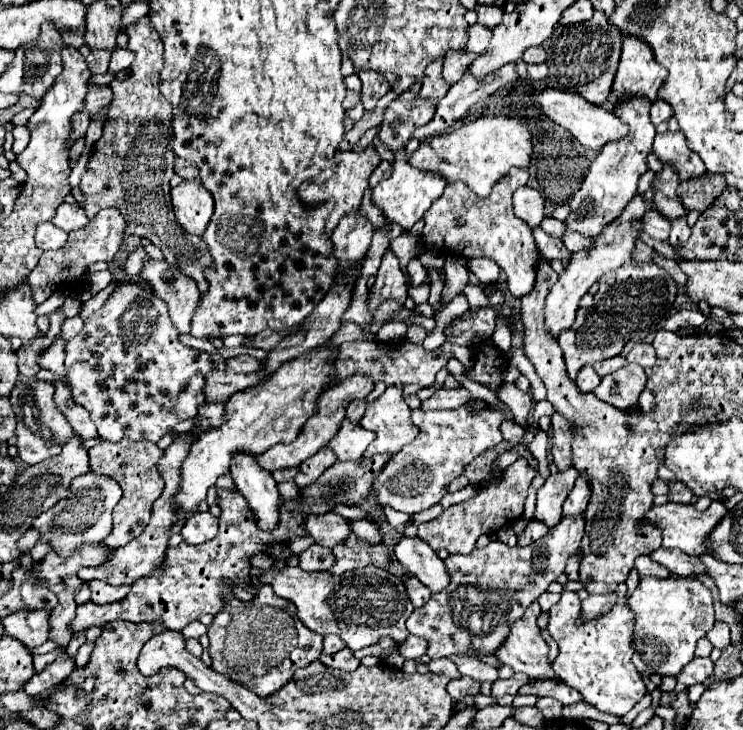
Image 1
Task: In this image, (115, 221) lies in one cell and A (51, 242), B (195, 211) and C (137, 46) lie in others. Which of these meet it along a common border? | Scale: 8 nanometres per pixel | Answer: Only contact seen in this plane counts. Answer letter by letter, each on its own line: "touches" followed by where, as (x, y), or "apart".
A: touches (60, 247)
B: apart
C: touches (119, 213)

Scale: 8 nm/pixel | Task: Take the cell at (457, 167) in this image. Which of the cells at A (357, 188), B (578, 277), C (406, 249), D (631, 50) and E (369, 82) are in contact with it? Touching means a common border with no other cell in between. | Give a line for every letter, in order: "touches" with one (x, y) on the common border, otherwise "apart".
A: apart
B: apart
C: apart
D: apart
E: apart

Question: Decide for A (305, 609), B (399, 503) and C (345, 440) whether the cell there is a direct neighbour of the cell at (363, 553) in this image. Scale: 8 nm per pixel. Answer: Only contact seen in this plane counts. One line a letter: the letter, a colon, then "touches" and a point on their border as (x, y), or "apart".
A: touches (374, 565)
B: apart
C: apart

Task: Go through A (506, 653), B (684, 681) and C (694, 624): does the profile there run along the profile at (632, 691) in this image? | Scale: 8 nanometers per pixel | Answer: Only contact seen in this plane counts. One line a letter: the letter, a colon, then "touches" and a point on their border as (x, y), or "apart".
A: touches (553, 671)
B: apart
C: touches (632, 638)

